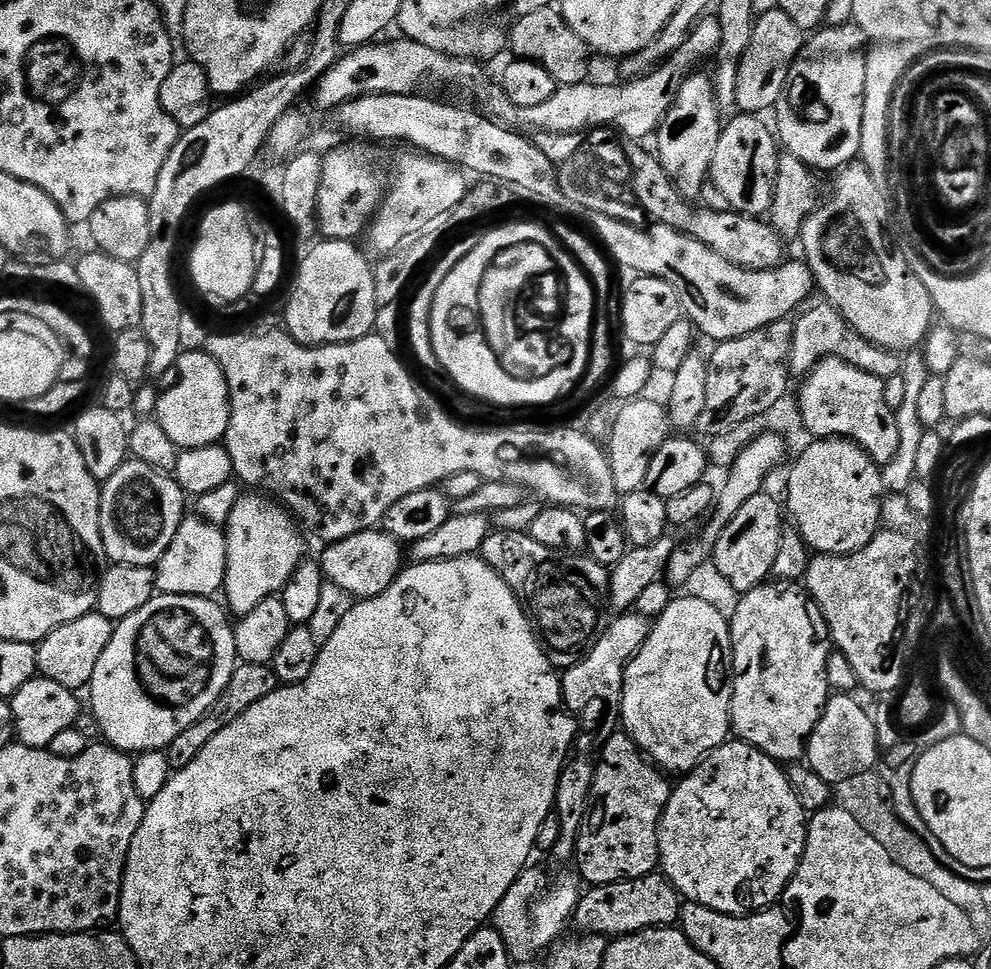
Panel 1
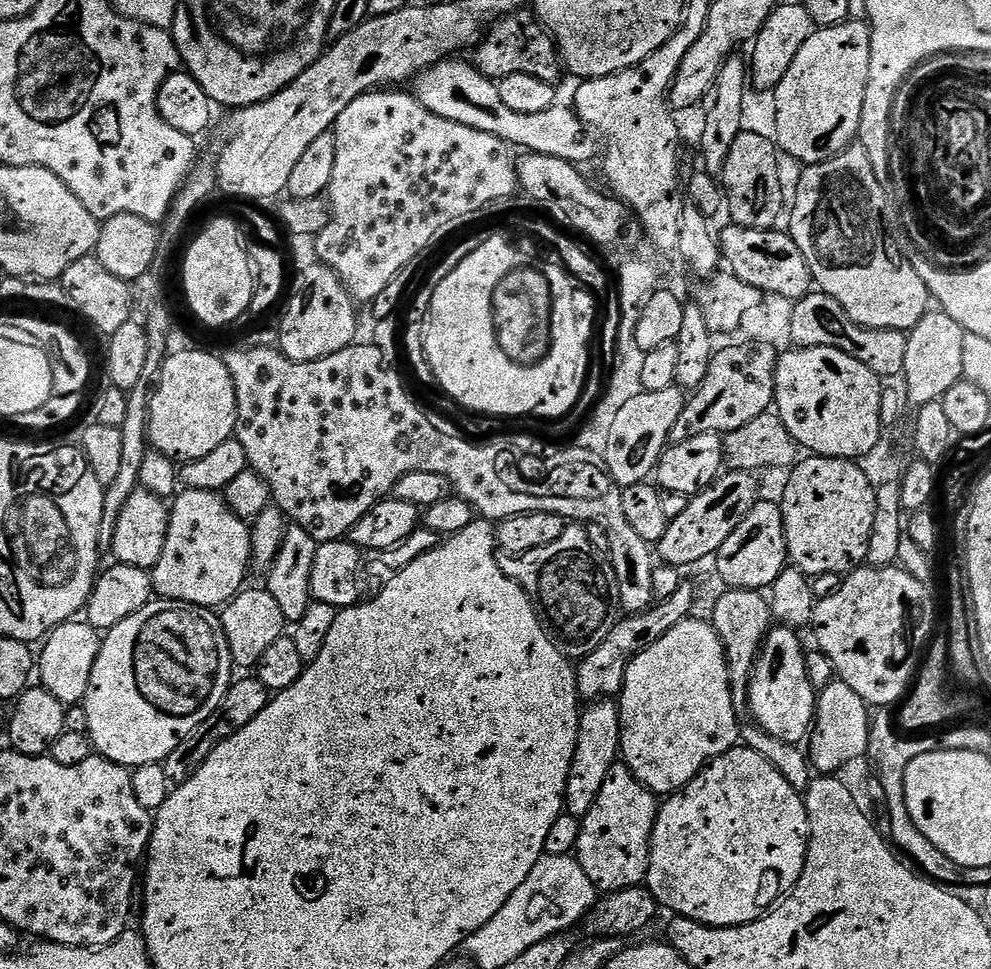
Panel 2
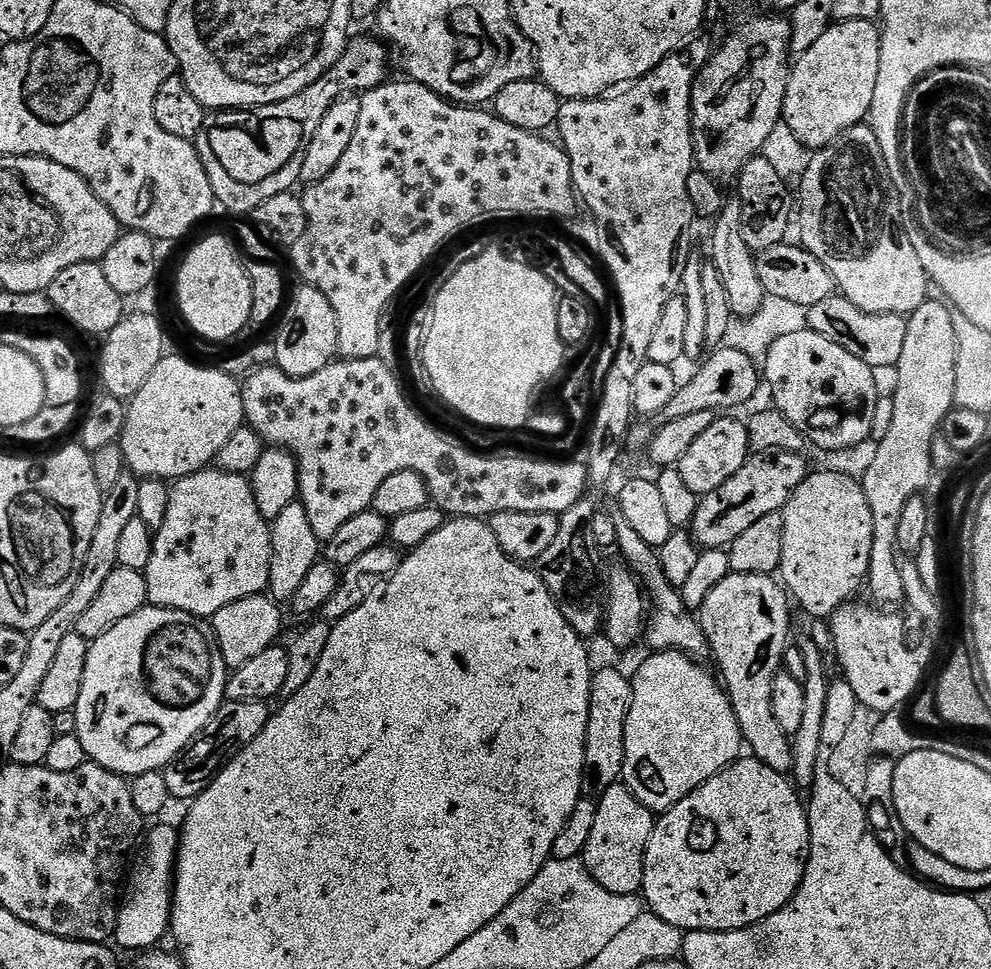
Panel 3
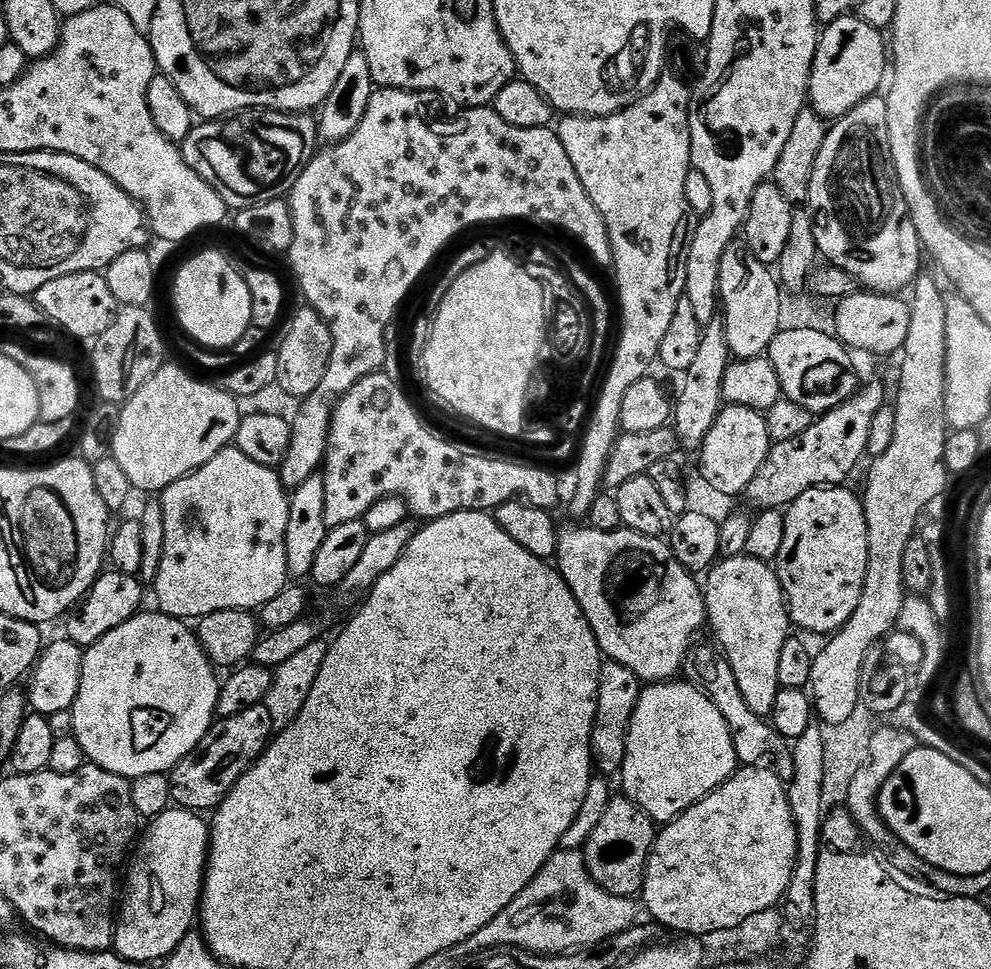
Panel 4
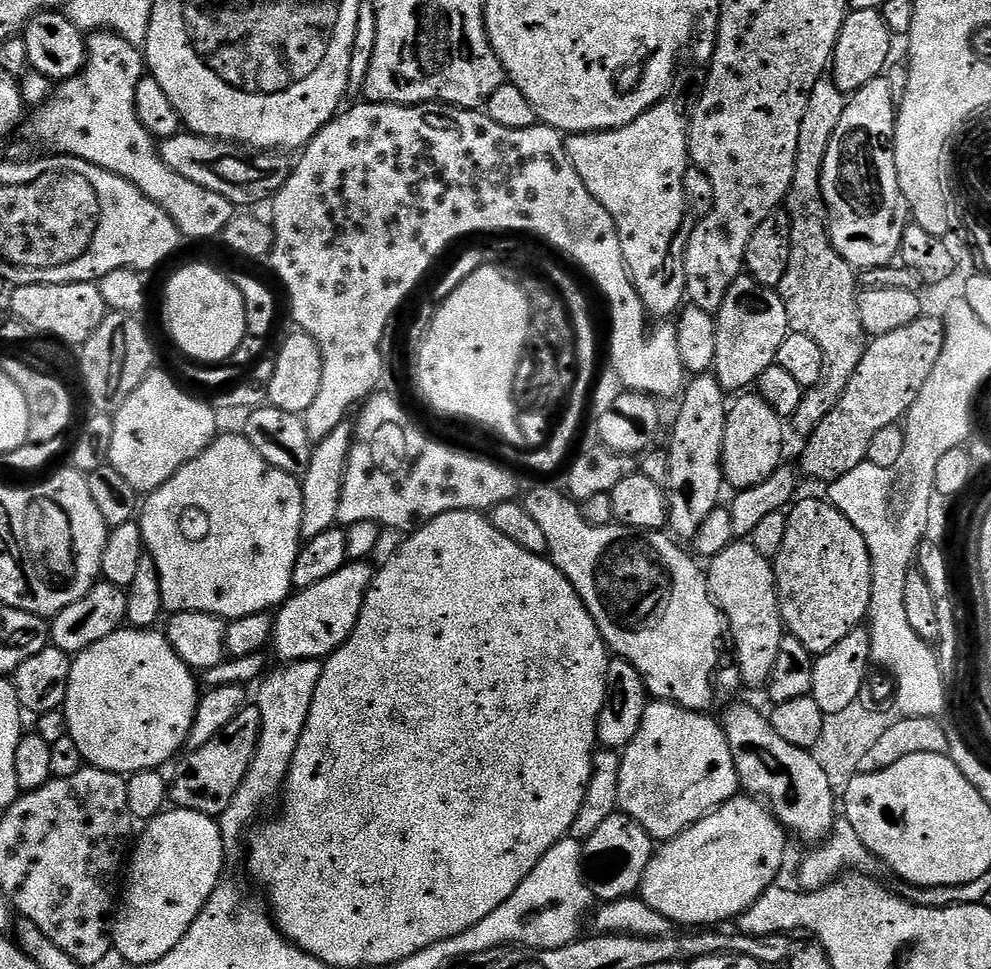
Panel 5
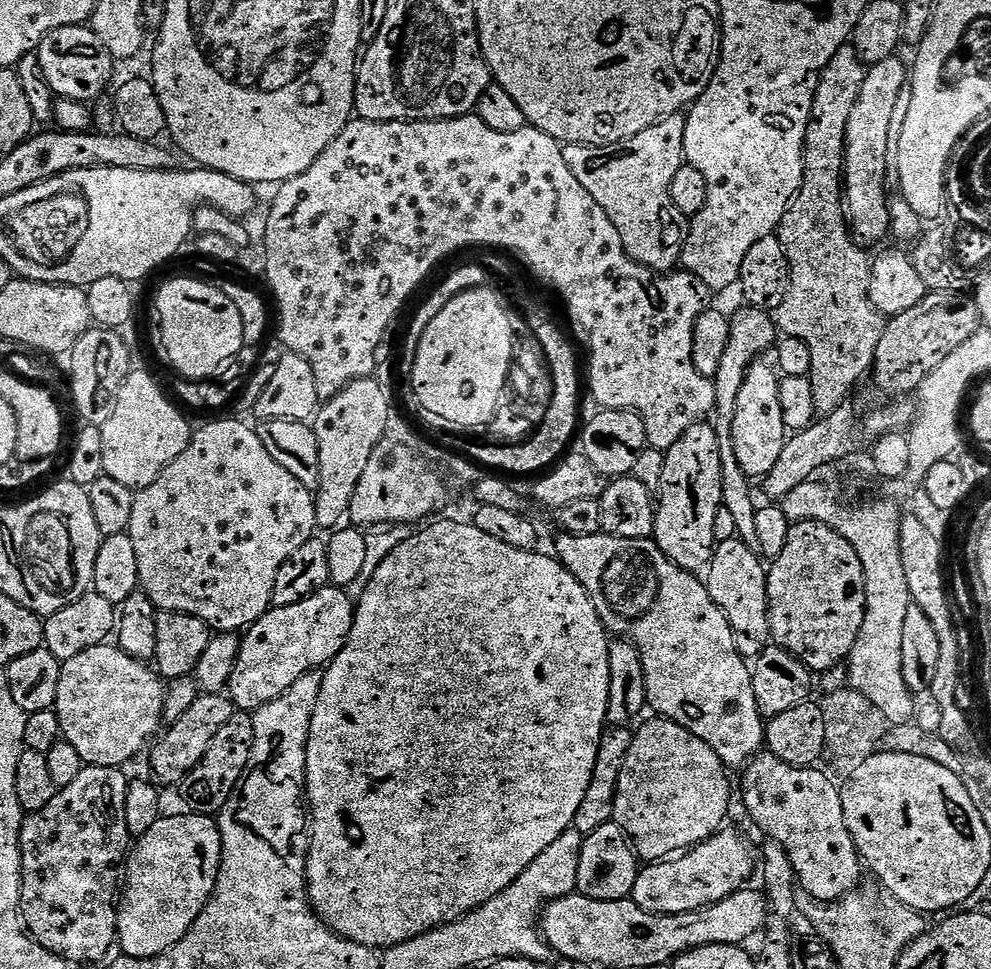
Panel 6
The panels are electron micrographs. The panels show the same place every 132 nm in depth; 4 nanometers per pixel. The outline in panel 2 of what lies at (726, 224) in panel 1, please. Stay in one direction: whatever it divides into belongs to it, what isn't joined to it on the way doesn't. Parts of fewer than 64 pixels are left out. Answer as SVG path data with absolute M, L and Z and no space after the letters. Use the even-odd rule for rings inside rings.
M733 224L726 226L718 234L721 257L729 271L740 281L754 286L765 295L778 295L793 302L809 294L812 290L812 279L808 263L791 233L780 228L744 228Z

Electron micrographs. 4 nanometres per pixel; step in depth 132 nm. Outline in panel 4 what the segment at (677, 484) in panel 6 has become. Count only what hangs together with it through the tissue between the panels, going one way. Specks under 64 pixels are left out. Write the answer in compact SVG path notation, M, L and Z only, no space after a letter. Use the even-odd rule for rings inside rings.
M717 318L711 324L703 325L698 354L690 370L683 373L684 389L681 390L680 397L675 397L674 400L674 431L681 449L699 450L704 444L706 434L710 434L710 426L714 426L724 404L724 379L729 363L730 353L724 322L723 319Z

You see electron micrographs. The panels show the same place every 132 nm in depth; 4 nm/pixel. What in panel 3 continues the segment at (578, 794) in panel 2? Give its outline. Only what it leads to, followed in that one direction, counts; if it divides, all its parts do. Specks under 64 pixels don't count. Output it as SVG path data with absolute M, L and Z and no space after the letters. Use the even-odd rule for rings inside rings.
M597 667L590 686L590 722L586 726L586 746L582 766L581 793L598 798L612 784L621 783L626 758L626 718L632 701L632 682L616 668Z

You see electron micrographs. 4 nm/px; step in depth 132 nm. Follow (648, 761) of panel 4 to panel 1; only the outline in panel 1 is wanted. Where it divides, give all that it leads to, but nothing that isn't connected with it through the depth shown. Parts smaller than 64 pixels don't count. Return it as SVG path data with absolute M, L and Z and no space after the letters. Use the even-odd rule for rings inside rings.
M682 594L681 596L673 598L666 606L666 610L662 610L662 614L655 617L646 642L636 651L636 655L628 661L628 667L624 669L624 689L622 690L622 698L620 699L620 724L623 731L628 733L628 737L634 741L637 748L644 753L645 757L655 767L668 774L671 774L671 772L687 774L693 768L698 767L704 757L708 756L714 749L721 748L726 743L732 727L732 719L730 718L730 706L732 705L732 690L730 687L732 629L730 627L730 620L720 614L718 610L714 610L714 607L710 606L702 598L692 597L687 594Z

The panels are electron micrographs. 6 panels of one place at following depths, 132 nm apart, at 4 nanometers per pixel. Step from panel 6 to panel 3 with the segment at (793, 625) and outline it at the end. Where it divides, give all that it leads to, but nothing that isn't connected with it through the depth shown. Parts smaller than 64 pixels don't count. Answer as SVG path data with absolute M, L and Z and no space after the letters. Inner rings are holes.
M813 471L808 477L800 483L798 490L794 490L794 494L788 500L788 504L782 510L784 518L784 529L782 530L782 558L780 559L780 567L778 569L779 579L782 581L783 587L786 589L789 597L793 601L800 603L800 608L804 612L809 612L812 616L831 617L837 608L841 608L844 604L849 603L853 599L852 596L856 591L865 587L868 571L870 570L870 550L874 546L874 518L870 514L870 502L866 502L866 494L864 493L864 485L859 479L856 480L852 476L847 476L844 472L816 472Z

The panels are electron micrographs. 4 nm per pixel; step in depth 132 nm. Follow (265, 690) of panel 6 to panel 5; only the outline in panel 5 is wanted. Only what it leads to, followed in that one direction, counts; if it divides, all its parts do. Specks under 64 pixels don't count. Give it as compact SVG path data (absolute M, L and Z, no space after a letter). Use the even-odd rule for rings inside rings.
M349 562L338 570L338 574L330 574L323 582L301 588L288 597L275 613L270 641L281 661L323 661L343 646L358 622L362 602L372 584L374 568L370 565L368 562Z

